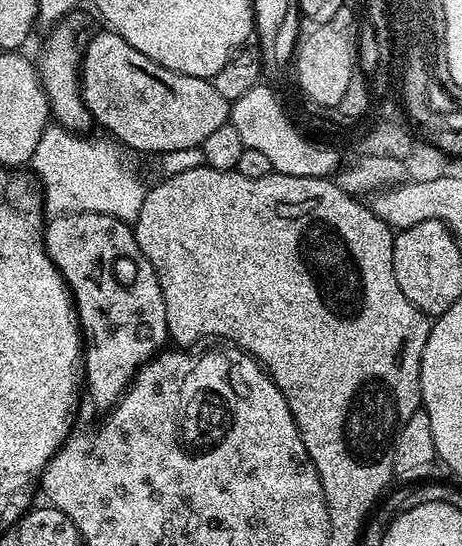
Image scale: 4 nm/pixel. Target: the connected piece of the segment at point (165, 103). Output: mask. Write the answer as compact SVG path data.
M103 28L100 34L93 35L88 42L86 39L82 47L81 89L83 102L91 113L92 121L128 151L140 150L143 154L162 156L169 152L181 152L181 148L202 147L205 136L210 136L216 128L228 125L231 116L231 103L221 96L221 92L217 92L214 81L185 76L149 60L149 56L137 52L137 48L130 46L110 28Z

